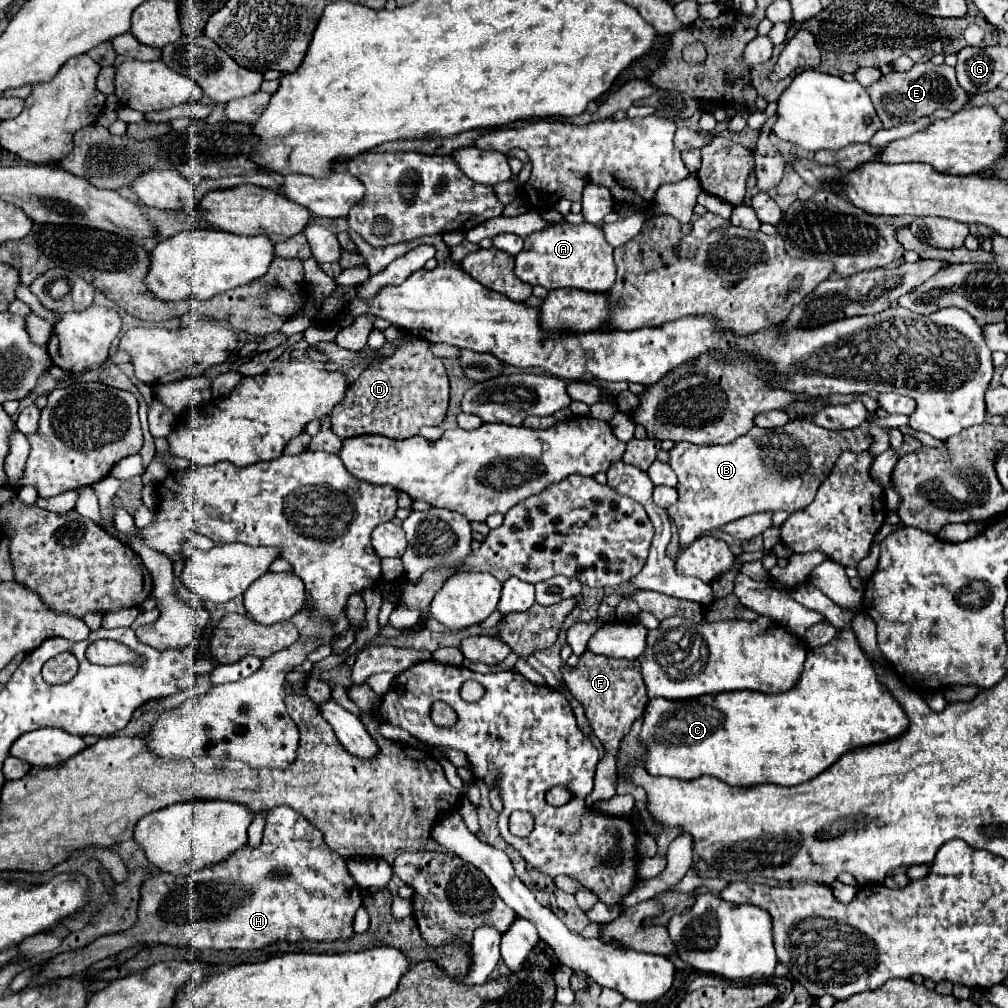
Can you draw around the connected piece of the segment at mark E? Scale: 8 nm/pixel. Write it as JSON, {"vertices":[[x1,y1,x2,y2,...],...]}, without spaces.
{"vertices":[[931,61,927,63,915,63,909,71,891,71,887,75,881,75,873,85,867,87,867,93,875,105,875,111,883,123,885,129,899,127,903,123,915,123,921,117,933,115,937,109,947,109,947,111,961,111,971,95,957,83,957,71,955,67,949,65,935,65]]}

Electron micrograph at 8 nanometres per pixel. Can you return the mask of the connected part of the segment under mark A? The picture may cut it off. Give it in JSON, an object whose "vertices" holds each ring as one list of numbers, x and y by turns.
{"vertices":[[557,223,549,225,533,235,525,237,523,251,515,257,515,275,531,285,543,285,545,289,577,287,585,291,609,291,616,280,613,247,607,243,603,229,597,225,581,223]]}

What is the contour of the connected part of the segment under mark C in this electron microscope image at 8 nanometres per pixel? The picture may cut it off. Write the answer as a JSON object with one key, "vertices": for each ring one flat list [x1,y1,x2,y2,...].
{"vertices":[[805,583,801,587,795,587,791,591,793,599,809,609,819,611,821,615,825,615,825,619,835,627,837,635,823,647,819,649,811,649,807,653,807,661,805,661,805,669,801,673,801,679,797,683,797,687,793,687,793,691,785,691,785,693,777,693,777,695,765,695,765,693,755,693,755,691,729,691,729,693,717,693,717,695,701,695,697,699,687,699,687,701,679,701,679,703,671,703,667,699,653,699,647,703,645,707,645,721,643,721,643,731,641,731,641,741,645,743,645,749,649,751,647,755,647,773,649,775,663,775,663,777,675,777,675,779,697,779,699,775,713,775,719,777,721,781,725,781,727,785,759,785,759,783,775,783,775,785,799,785,805,783,817,775,821,775,825,769,829,769,843,753,849,753,851,749,861,749,861,747,869,747,869,745,879,745,879,743,887,743,893,741,897,737,901,737,907,729,909,729,909,717,903,711,901,703,895,699,895,695,887,689,887,685,883,685,871,665,871,661,865,657,865,653,861,651,857,637,851,629,851,623,857,615,857,609,843,609,841,605,833,603,829,597,825,597,817,587,813,587,811,583]]}

